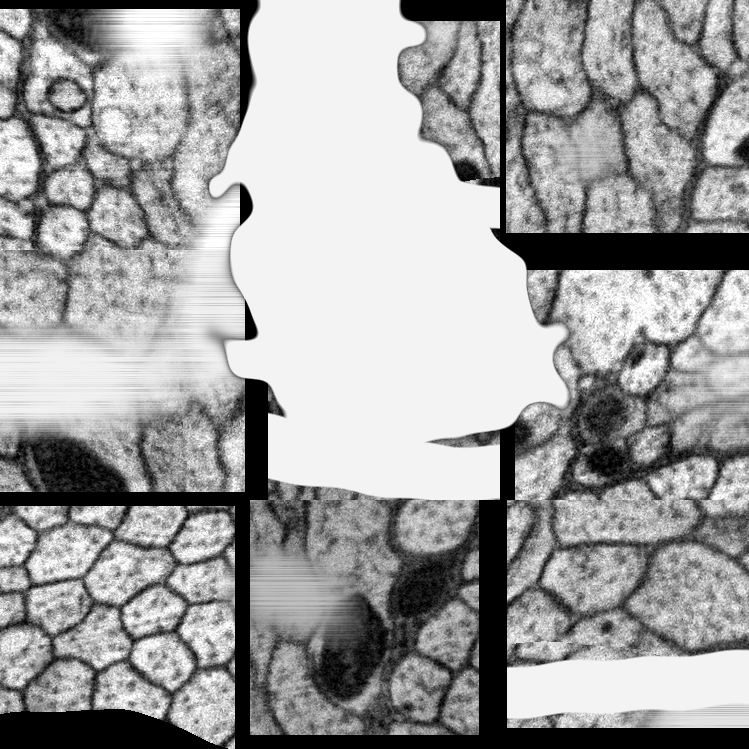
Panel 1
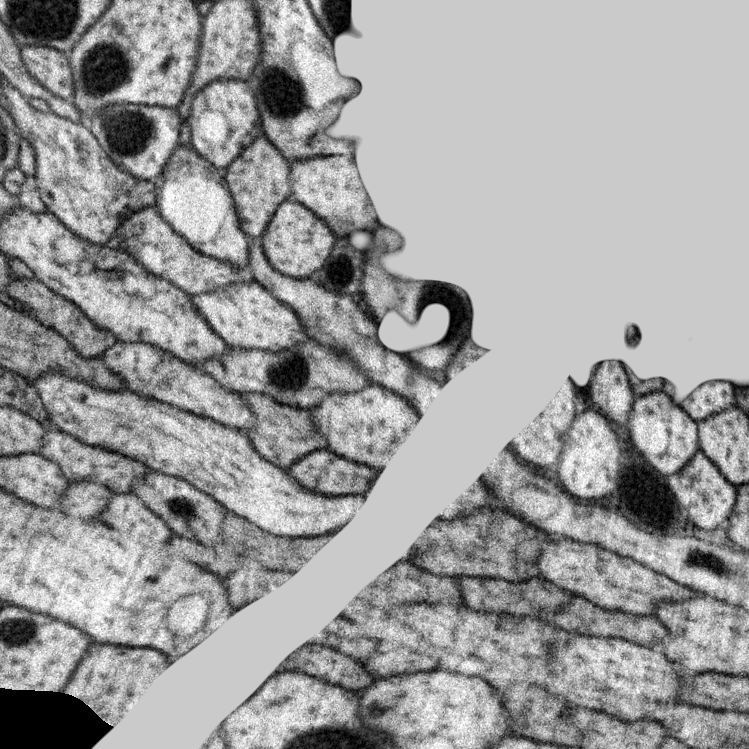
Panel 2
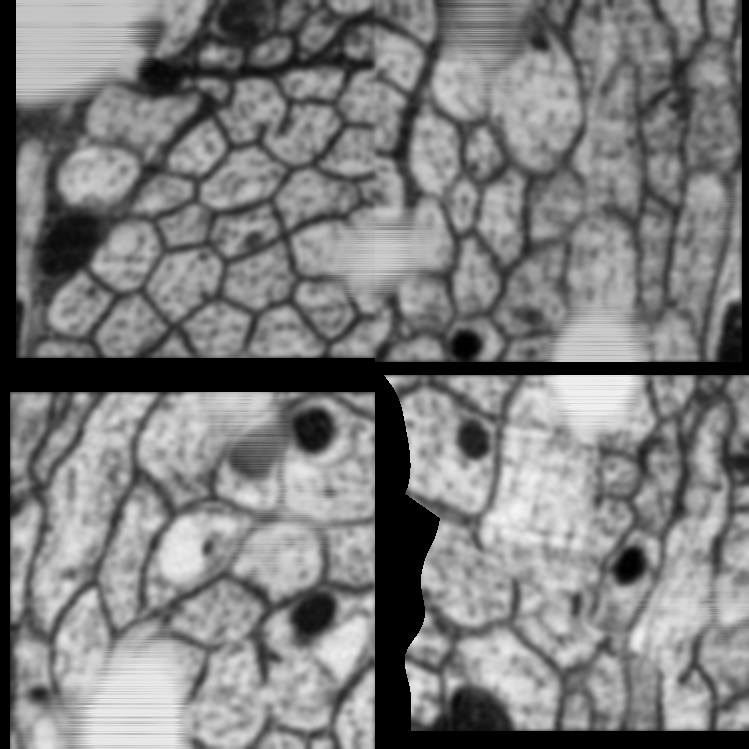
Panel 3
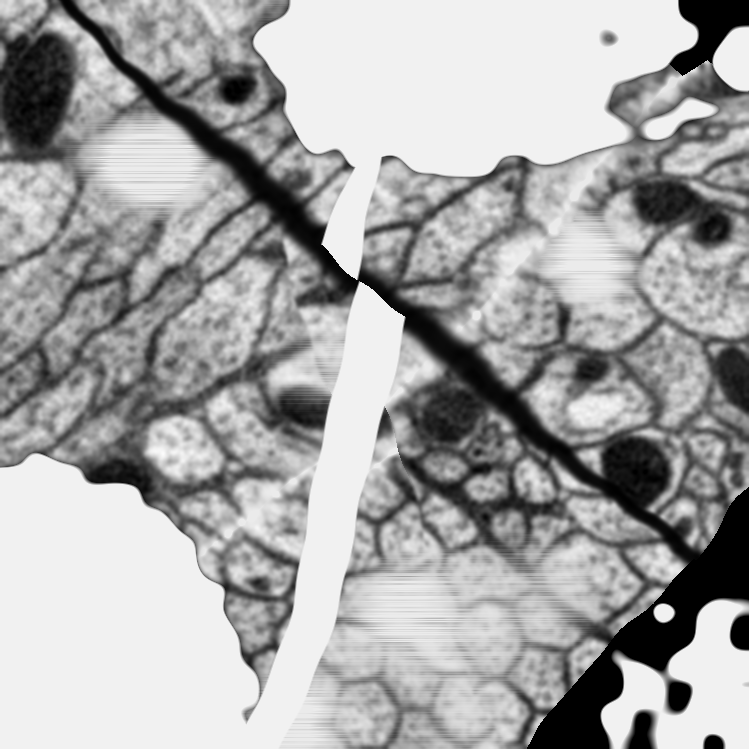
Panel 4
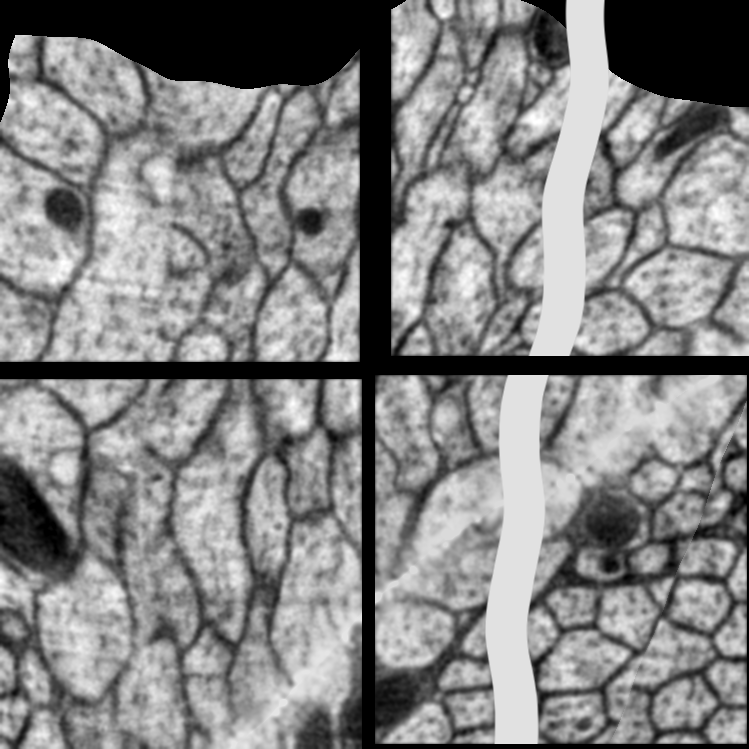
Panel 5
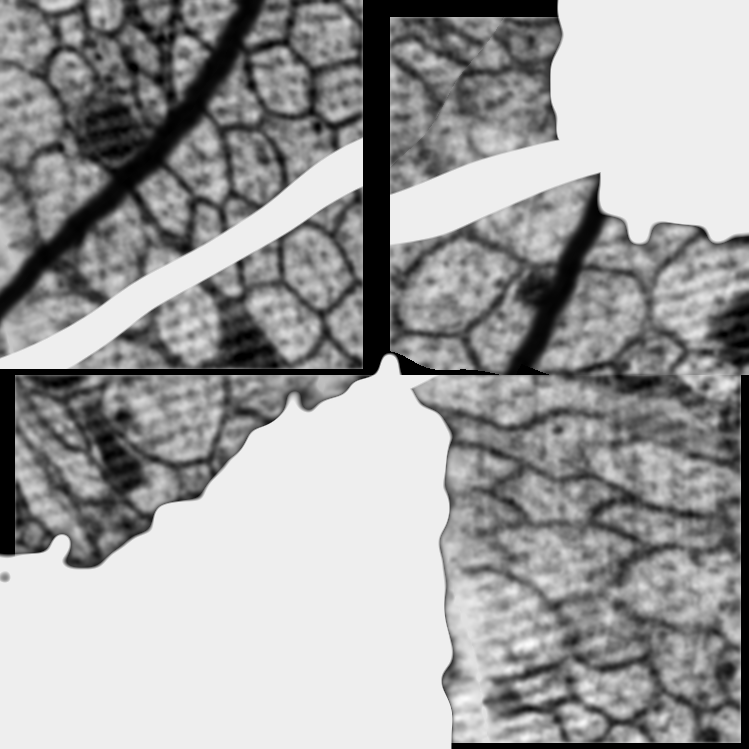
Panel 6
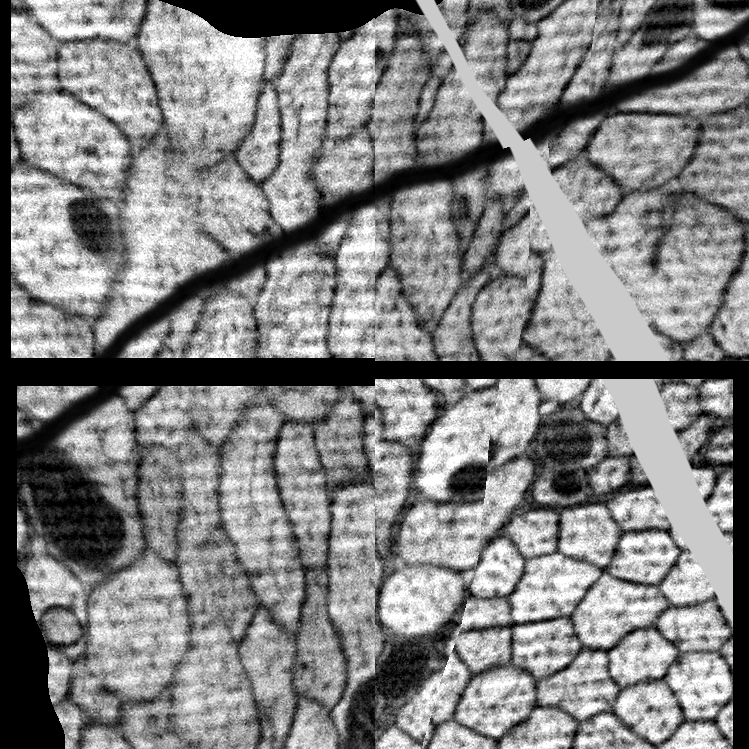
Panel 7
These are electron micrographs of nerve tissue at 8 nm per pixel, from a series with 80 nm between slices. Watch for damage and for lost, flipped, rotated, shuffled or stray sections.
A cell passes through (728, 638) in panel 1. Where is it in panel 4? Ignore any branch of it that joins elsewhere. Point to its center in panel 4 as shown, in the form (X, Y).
(671, 363)

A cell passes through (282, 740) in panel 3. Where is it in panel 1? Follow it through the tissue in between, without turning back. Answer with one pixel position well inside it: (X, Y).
(644, 375)

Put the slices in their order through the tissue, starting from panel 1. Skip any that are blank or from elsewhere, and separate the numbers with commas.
1, 7, 5, 6, 4, 3, 2

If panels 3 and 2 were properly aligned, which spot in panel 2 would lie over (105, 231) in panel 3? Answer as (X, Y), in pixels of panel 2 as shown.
(637, 453)

